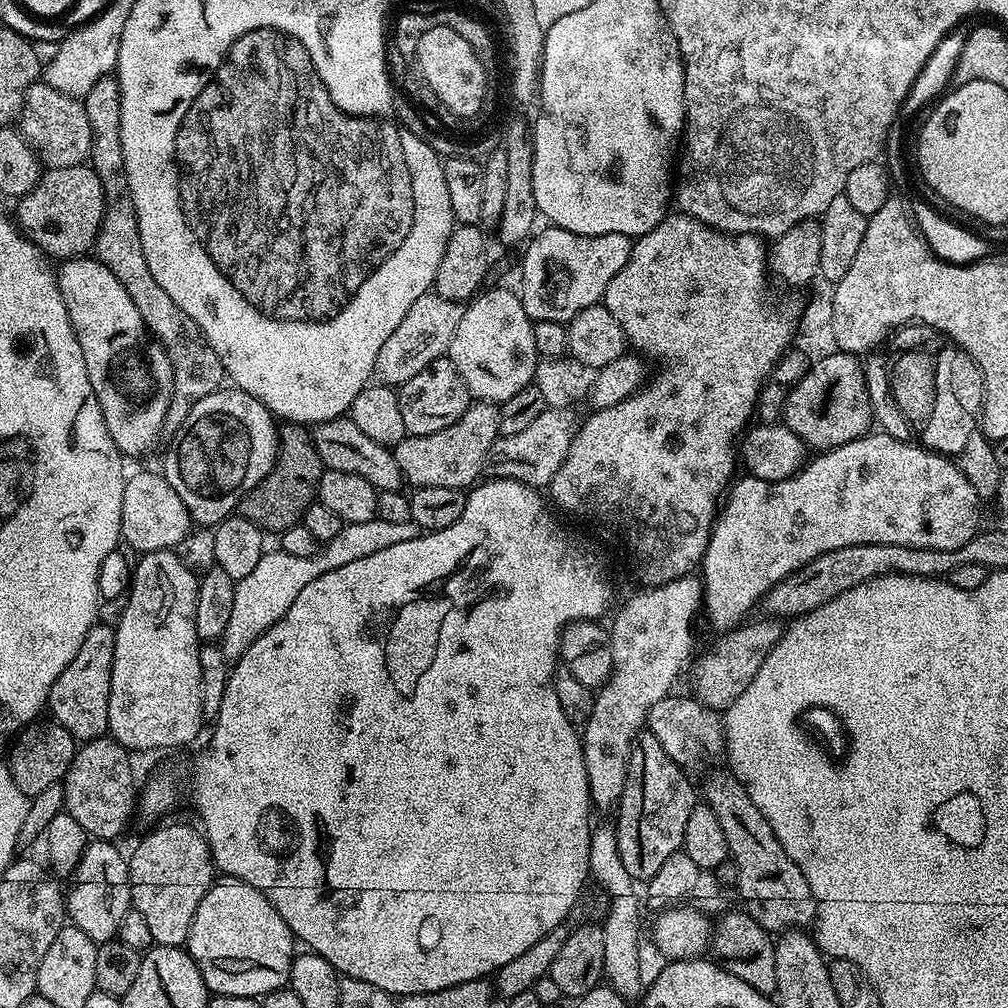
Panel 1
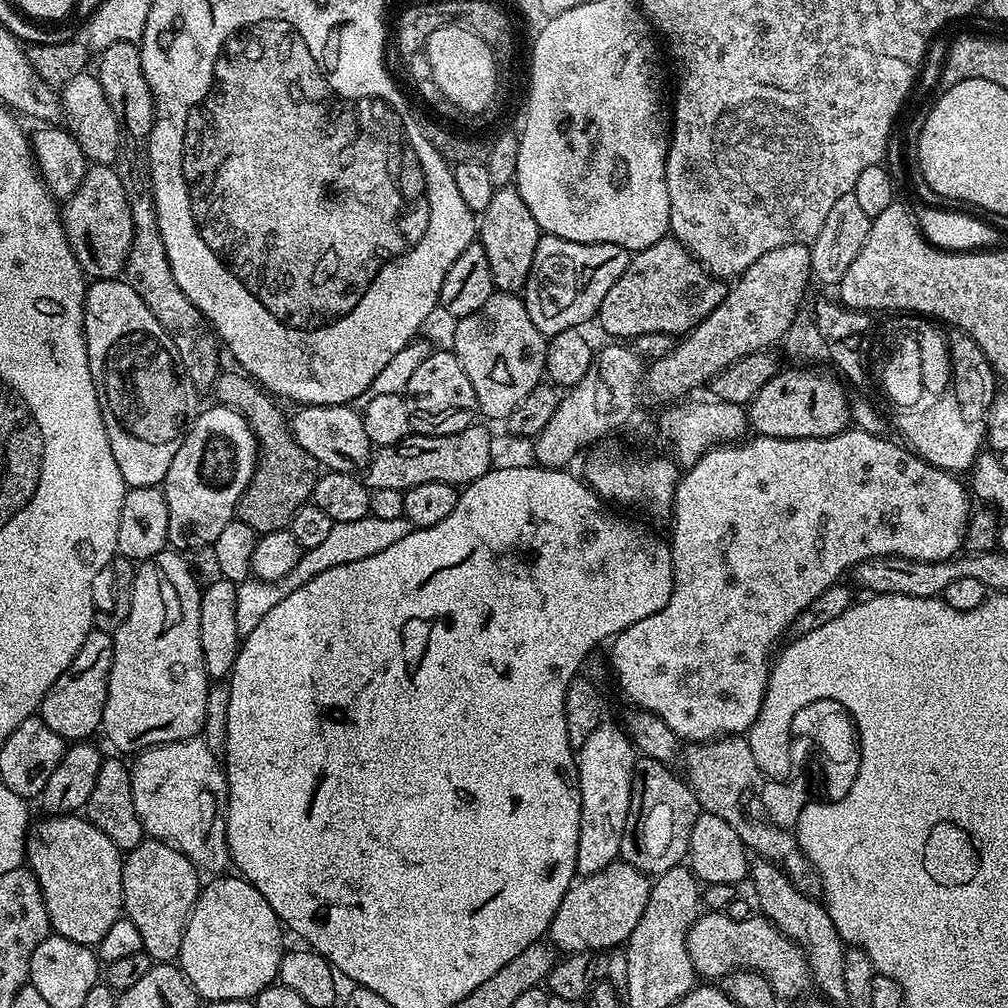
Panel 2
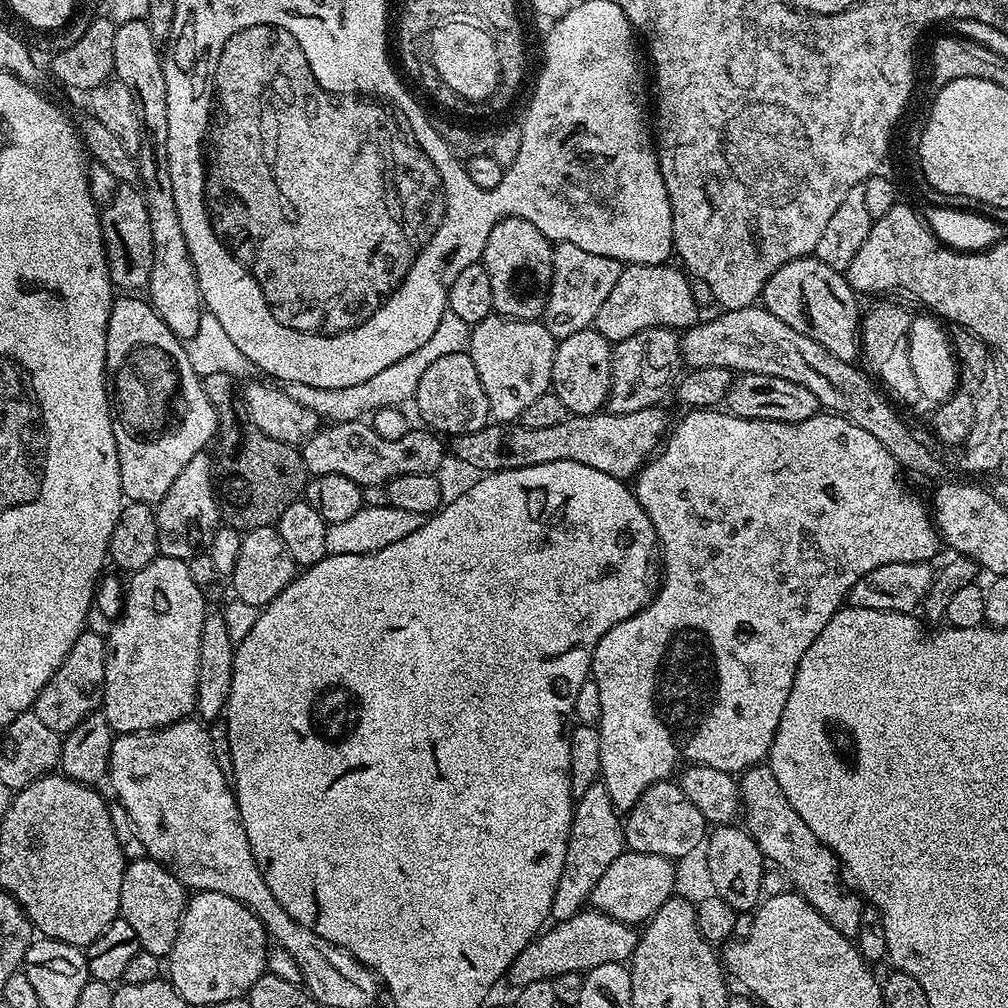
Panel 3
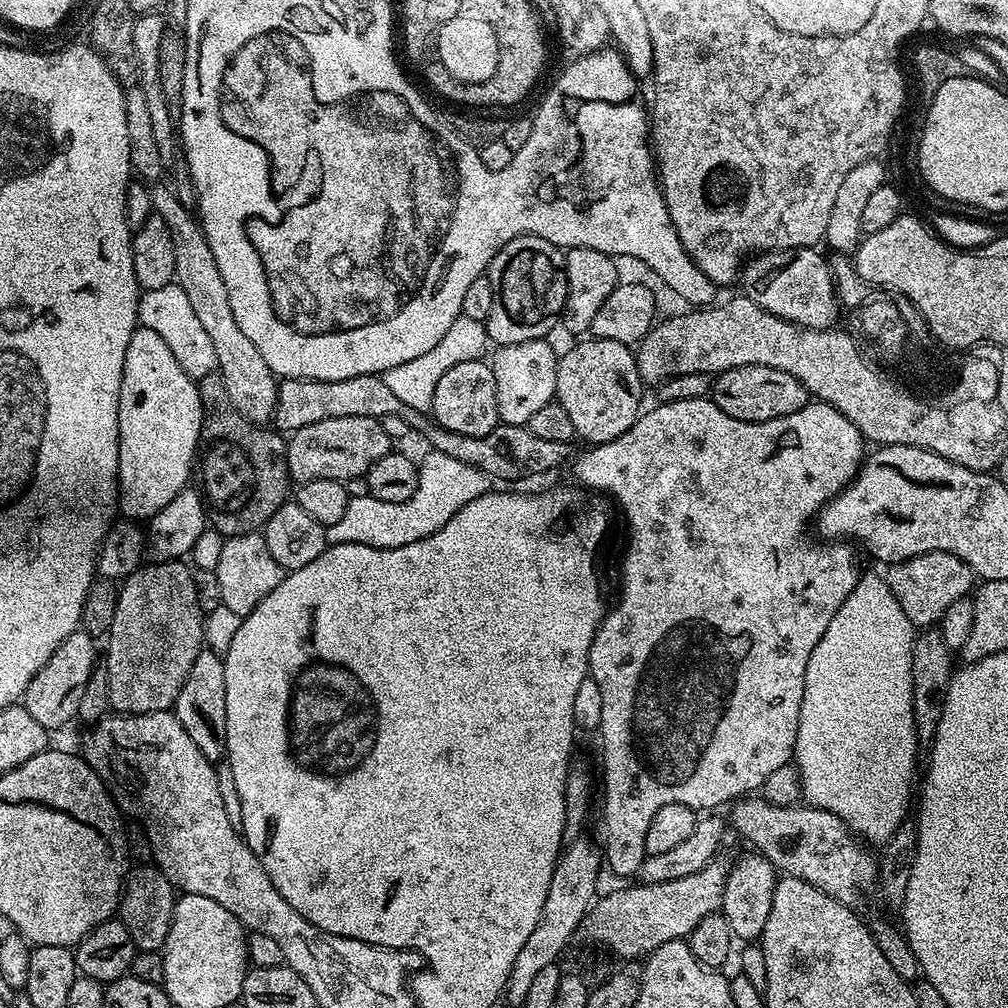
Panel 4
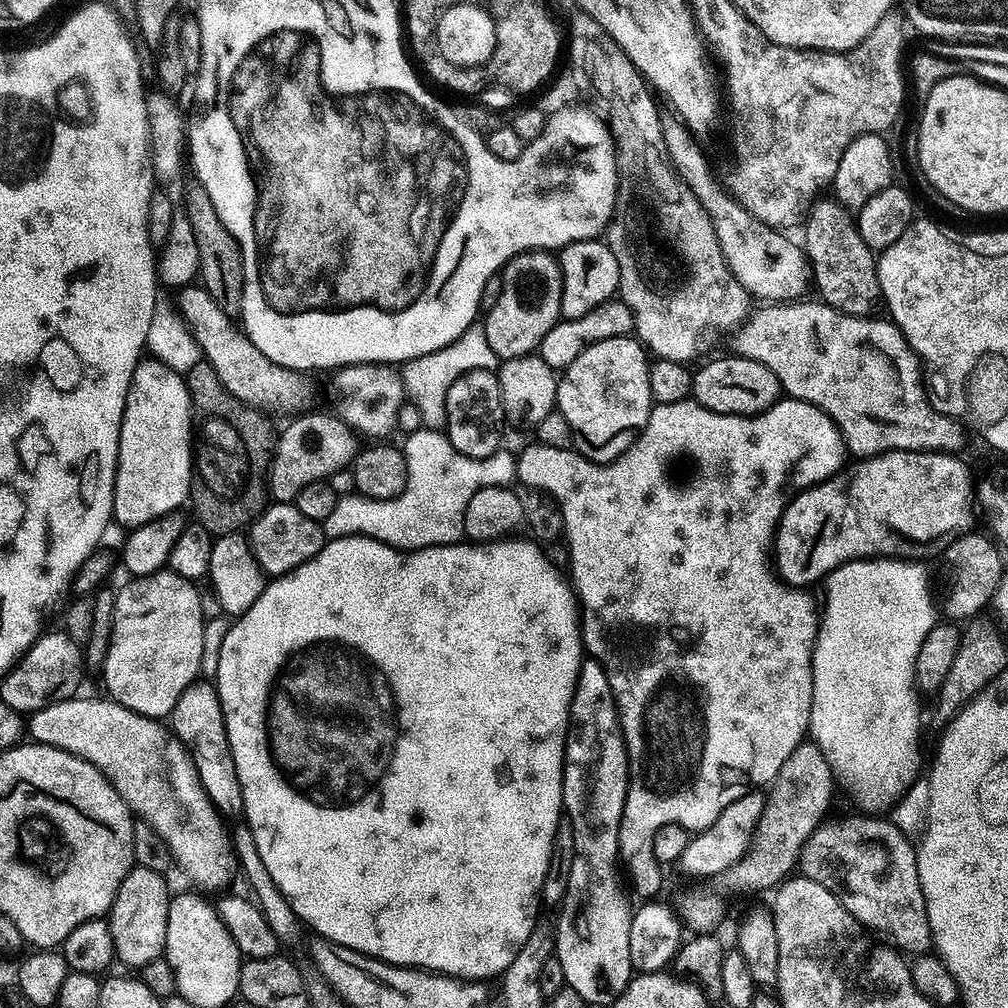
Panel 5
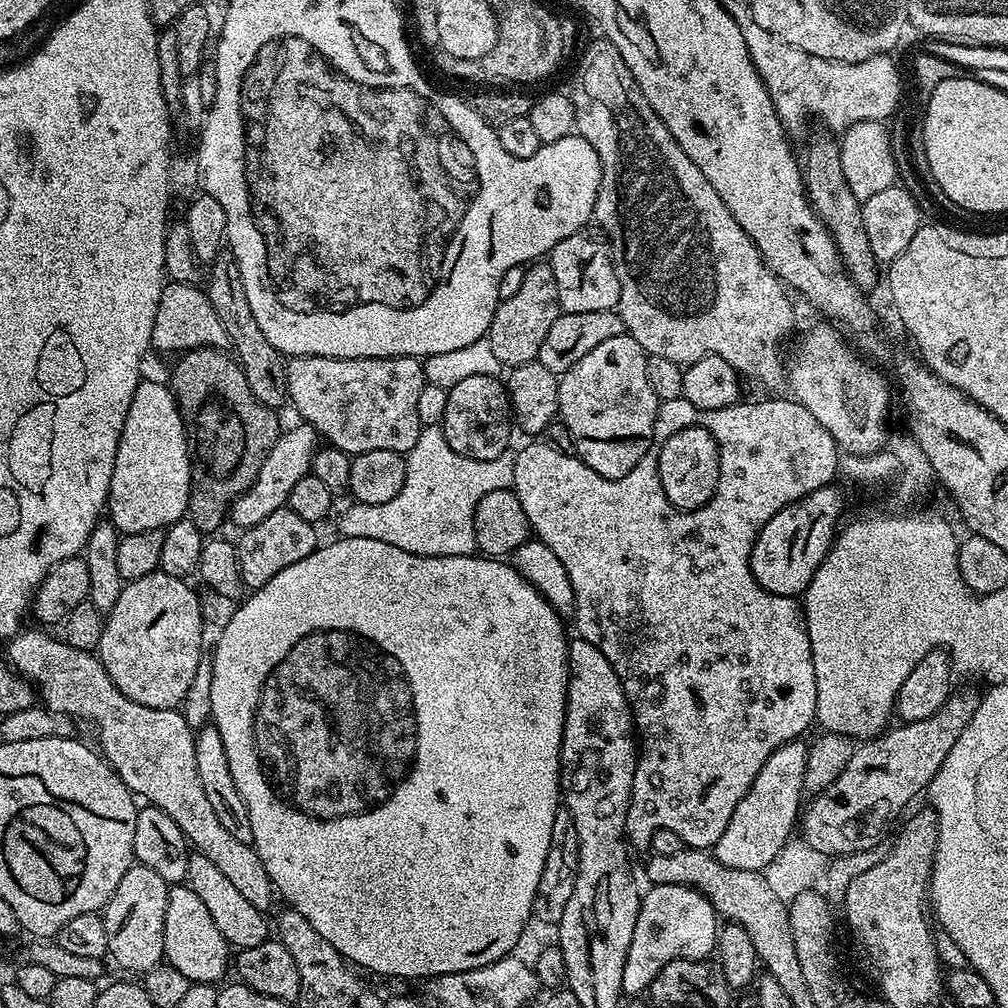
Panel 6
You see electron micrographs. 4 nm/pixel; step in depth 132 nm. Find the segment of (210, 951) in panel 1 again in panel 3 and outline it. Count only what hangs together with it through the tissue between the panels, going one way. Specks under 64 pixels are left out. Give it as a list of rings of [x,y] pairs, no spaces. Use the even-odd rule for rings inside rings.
[[[196,892],[187,897],[184,905],[184,917],[180,919],[180,929],[178,930],[178,938],[174,942],[170,953],[170,959],[166,964],[166,976],[170,981],[177,994],[179,994],[189,1006],[196,1006],[196,1004],[208,1004],[214,1006],[218,1002],[226,1002],[227,1000],[239,1000],[247,997],[248,992],[254,986],[254,982],[258,982],[260,976],[265,975],[268,967],[268,950],[270,947],[270,937],[268,932],[259,918],[254,915],[248,907],[242,902],[238,902],[234,898],[230,898],[226,894],[218,894],[217,892]]]

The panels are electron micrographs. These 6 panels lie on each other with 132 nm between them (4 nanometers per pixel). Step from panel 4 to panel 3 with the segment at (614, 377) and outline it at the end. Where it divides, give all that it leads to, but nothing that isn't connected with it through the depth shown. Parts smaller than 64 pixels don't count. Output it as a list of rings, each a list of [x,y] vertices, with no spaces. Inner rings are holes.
[[[595,327],[578,330],[578,334],[570,334],[557,343],[551,391],[562,400],[569,413],[590,416],[607,405],[612,385],[612,349],[613,345]]]

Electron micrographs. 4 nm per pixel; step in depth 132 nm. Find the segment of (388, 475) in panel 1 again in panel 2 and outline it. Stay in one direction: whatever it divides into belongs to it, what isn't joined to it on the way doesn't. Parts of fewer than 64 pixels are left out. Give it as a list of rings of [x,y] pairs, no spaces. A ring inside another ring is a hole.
[[[306,404],[297,407],[296,413],[291,413],[290,427],[298,446],[302,446],[306,454],[316,459],[317,465],[329,472],[360,470],[372,458],[374,445],[366,434],[363,415],[354,409],[346,404]]]

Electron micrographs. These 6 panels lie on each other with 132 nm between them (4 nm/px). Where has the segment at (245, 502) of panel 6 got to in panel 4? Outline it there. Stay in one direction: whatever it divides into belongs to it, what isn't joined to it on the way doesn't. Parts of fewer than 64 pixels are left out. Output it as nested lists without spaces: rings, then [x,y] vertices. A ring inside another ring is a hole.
[[[326,418],[326,422],[314,422],[291,433],[288,446],[288,475],[296,484],[311,482],[313,478],[334,478],[348,481],[367,477],[370,466],[388,452],[393,451],[393,441],[382,430],[379,419]]]

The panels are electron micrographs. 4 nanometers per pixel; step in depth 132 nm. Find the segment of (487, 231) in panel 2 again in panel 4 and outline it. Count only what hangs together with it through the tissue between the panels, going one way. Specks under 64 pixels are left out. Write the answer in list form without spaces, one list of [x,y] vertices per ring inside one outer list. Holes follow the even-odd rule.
[[[519,236],[488,263],[487,277],[494,286],[494,306],[486,321],[488,339],[493,345],[517,344],[543,340],[552,327],[557,327],[568,303],[568,279],[565,253],[541,236]]]

